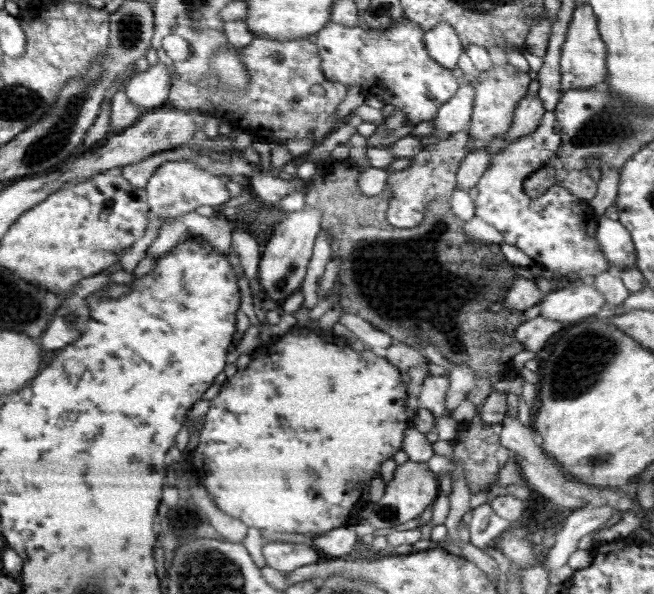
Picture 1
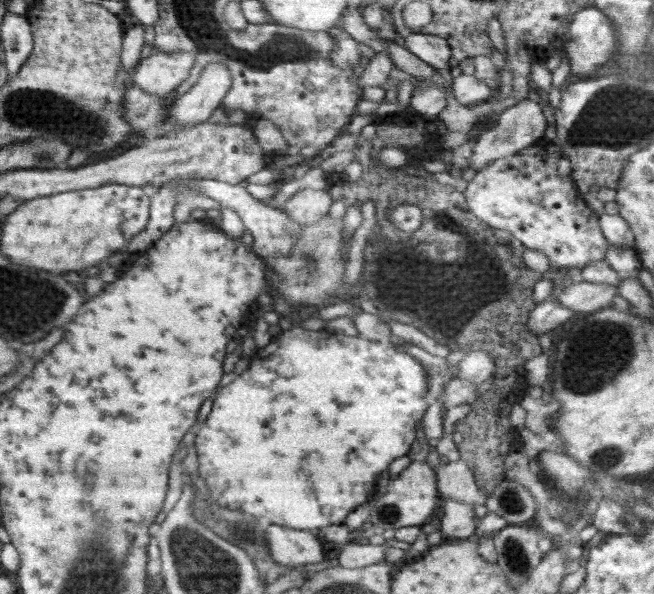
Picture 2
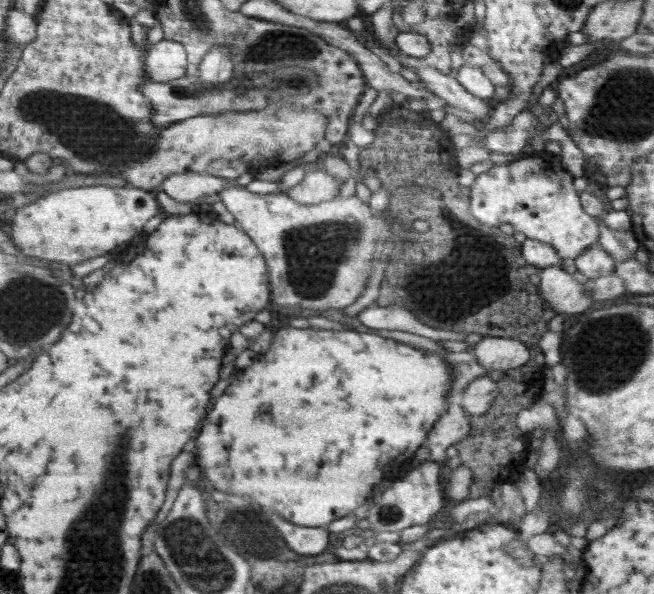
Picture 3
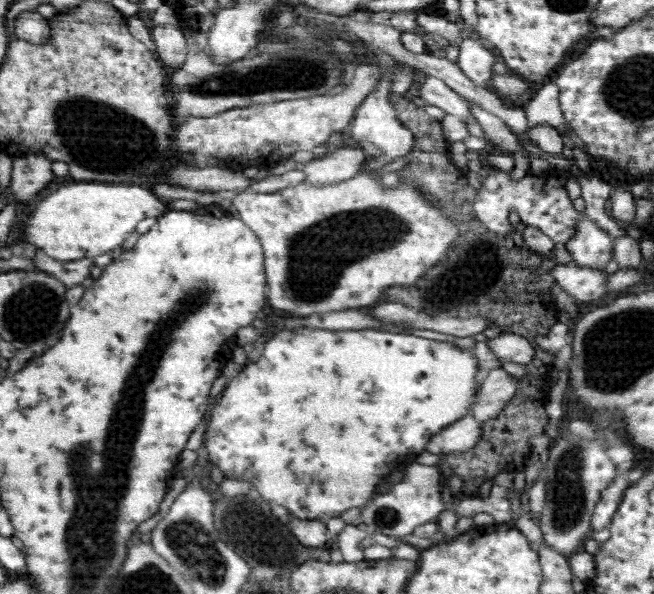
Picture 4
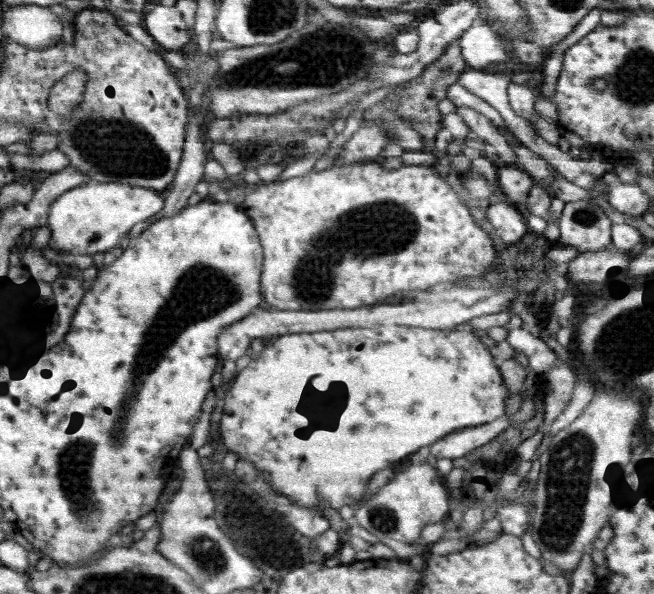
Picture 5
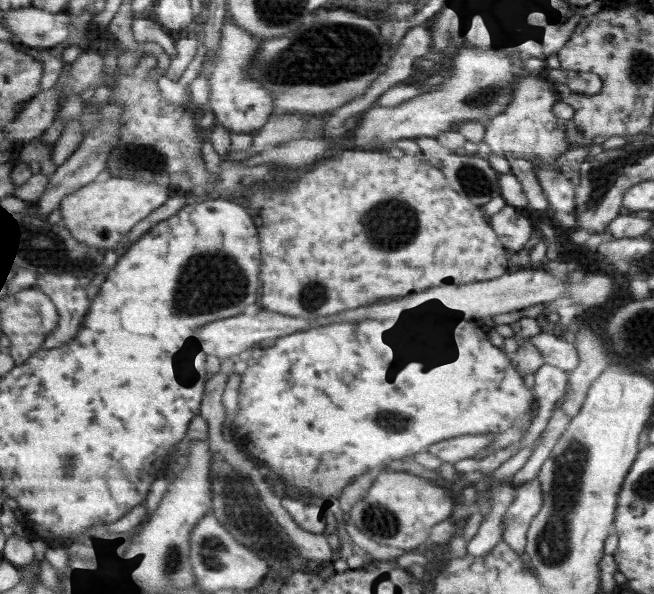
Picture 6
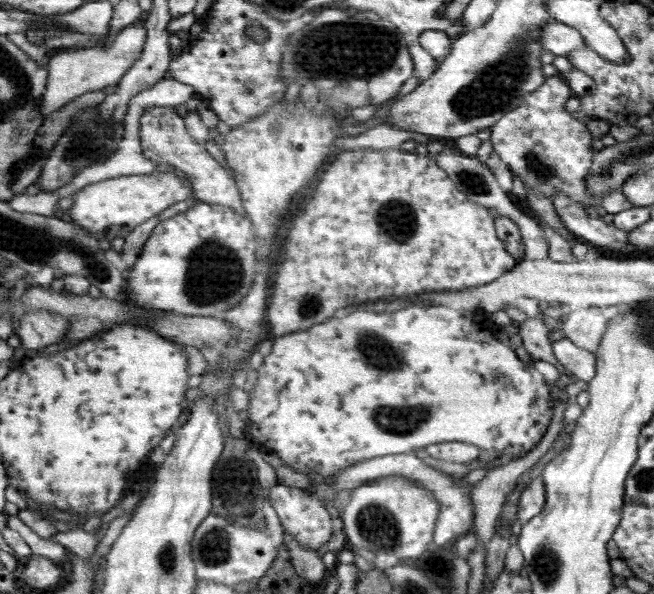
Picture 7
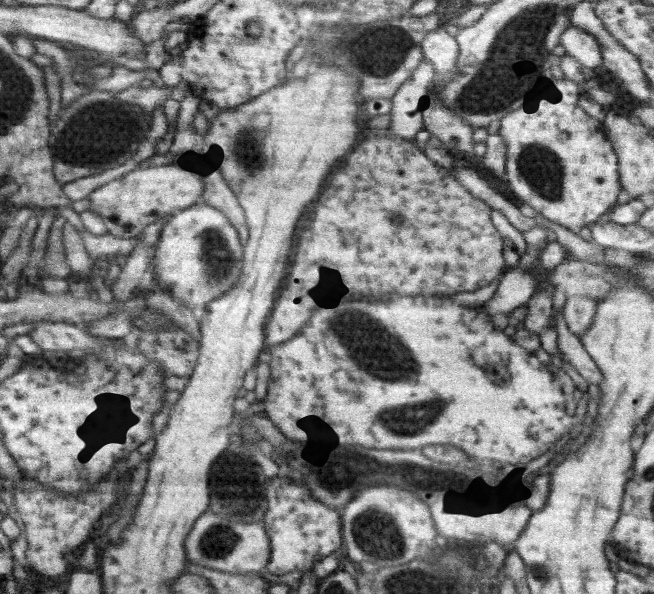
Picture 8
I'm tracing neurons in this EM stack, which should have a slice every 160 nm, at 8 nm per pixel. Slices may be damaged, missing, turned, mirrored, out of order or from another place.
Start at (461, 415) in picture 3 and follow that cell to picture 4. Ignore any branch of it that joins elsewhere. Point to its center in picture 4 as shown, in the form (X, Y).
(461, 437)

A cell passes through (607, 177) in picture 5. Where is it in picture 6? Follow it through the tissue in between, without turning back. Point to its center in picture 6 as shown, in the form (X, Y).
(653, 194)

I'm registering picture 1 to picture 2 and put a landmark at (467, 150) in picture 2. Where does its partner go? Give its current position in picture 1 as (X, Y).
(467, 150)

